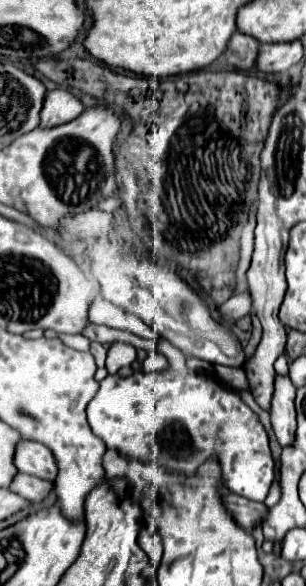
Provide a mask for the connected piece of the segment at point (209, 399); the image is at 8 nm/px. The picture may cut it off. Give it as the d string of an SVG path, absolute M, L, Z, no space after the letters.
M170 343L168 347L170 367L166 371L138 371L132 377L108 375L100 381L100 389L88 405L92 431L108 449L156 461L170 471L194 473L216 453L222 463L224 485L246 499L264 501L274 479L274 461L258 415L236 393L222 391L216 377L190 371L182 353Z

